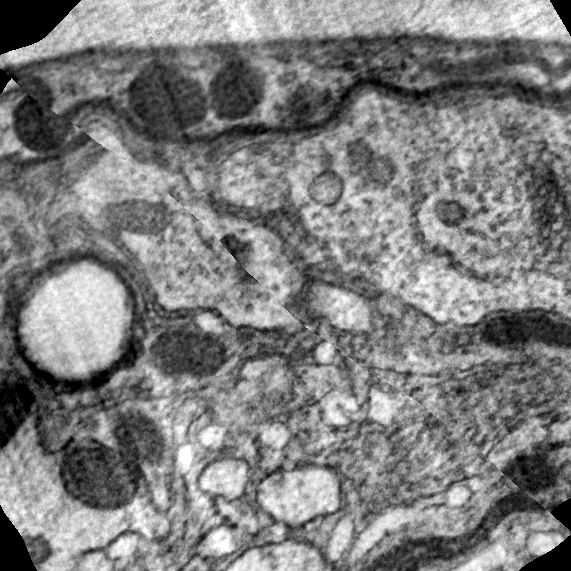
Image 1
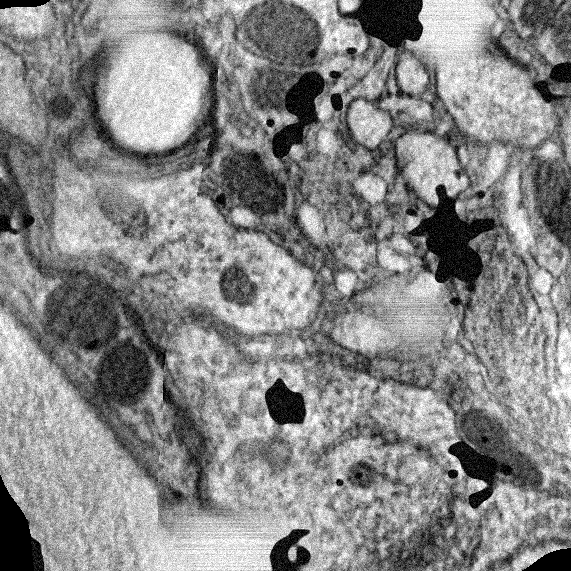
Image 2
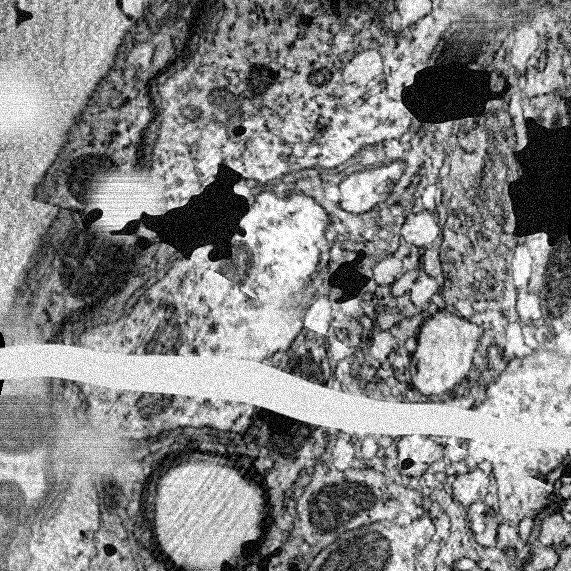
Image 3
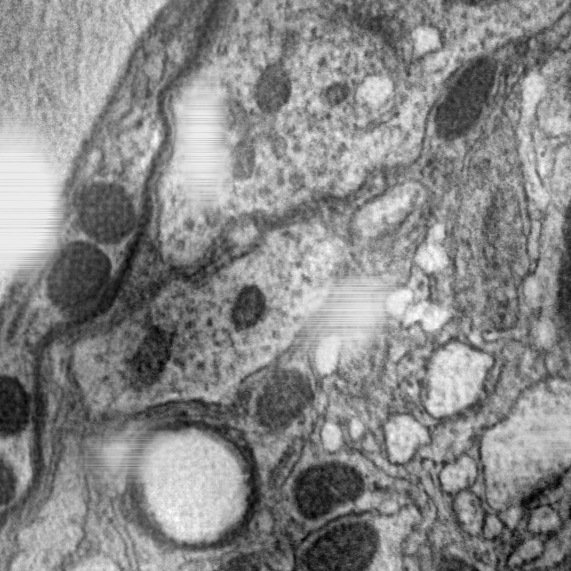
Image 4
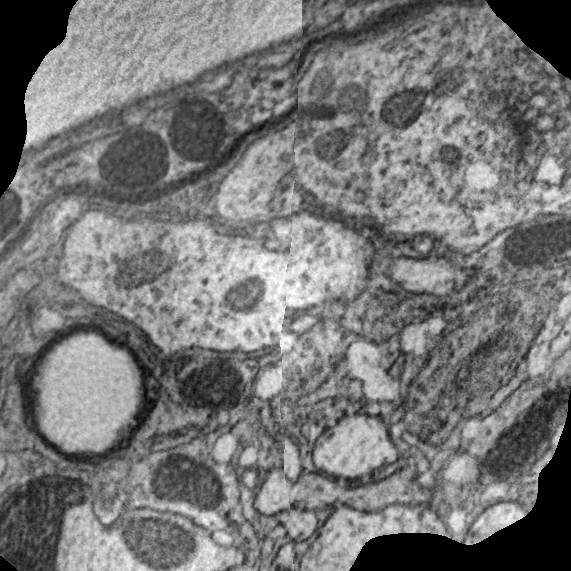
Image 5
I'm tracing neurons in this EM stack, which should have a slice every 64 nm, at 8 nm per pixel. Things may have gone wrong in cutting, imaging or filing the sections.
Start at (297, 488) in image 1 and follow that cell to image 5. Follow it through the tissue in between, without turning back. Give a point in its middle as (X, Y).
(356, 445)

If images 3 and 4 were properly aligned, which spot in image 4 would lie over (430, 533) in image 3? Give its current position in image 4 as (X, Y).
(418, 523)

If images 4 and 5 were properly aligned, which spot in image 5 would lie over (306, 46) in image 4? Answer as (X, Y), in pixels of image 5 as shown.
(455, 98)

